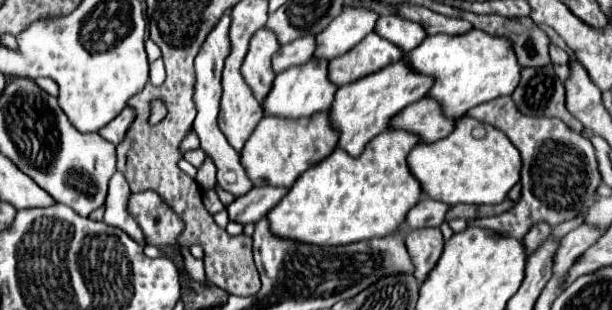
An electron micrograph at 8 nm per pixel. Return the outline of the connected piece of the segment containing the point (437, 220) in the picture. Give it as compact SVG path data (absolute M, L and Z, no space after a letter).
M421 199L407 215L405 227L407 229L421 229L421 227L439 227L445 221L445 213L449 211L449 205L435 201L435 199Z

